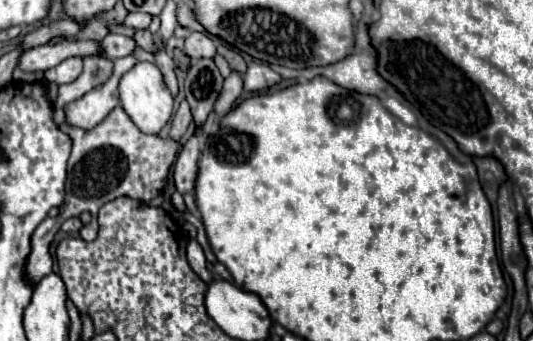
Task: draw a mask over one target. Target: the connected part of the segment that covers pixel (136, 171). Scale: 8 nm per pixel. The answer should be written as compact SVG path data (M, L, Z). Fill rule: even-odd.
M118 105L110 111L110 115L96 125L90 131L68 127L64 123L58 125L60 131L64 131L72 139L72 153L68 159L68 179L66 179L66 199L64 205L54 219L44 219L38 229L32 233L30 239L30 255L24 263L24 277L28 285L36 285L42 277L48 275L48 269L52 267L52 257L48 253L48 247L54 239L54 233L60 229L60 225L68 217L76 217L82 211L88 211L92 215L90 223L86 223L80 229L80 237L84 241L94 241L98 235L98 221L96 213L98 209L114 201L116 197L132 197L136 201L150 201L160 195L164 189L166 177L170 173L170 167L178 153L178 143L162 137L162 135L146 135L142 133L132 119L126 115L126 111Z

